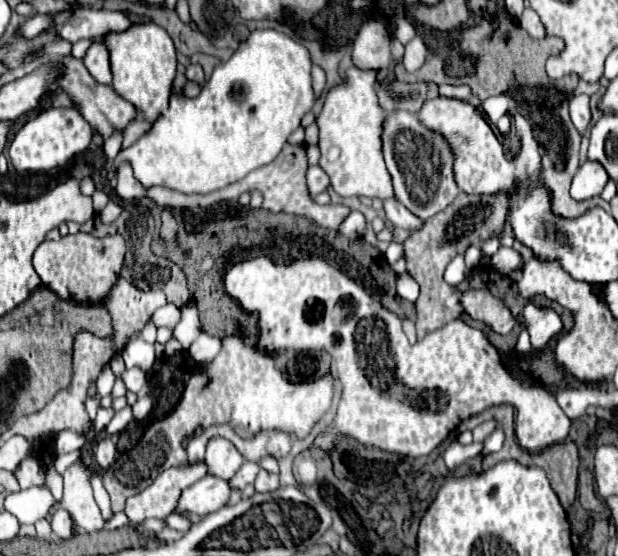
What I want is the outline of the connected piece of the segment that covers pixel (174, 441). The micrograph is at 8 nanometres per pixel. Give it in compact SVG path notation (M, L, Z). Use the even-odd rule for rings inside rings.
M240 336L224 338L222 352L206 366L196 372L182 394L176 410L154 422L142 440L130 450L124 452L104 474L104 488L112 498L112 510L124 510L128 496L144 490L152 480L170 466L188 464L184 456L184 438L188 438L198 426L208 428L212 424L230 422L234 430L252 438L260 430L282 430L298 438L308 436L312 426L328 412L334 396L334 374L328 372L320 380L312 382L290 382L274 366L274 360L266 352L258 352L254 346L244 344Z

